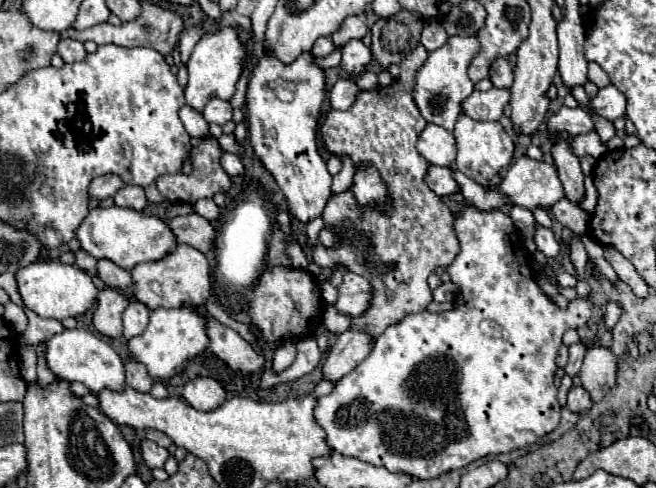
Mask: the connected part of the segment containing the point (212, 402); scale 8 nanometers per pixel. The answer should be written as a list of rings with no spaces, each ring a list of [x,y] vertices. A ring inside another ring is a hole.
[[[196,377],[184,385],[182,397],[198,411],[212,411],[226,401],[226,391],[210,377]]]

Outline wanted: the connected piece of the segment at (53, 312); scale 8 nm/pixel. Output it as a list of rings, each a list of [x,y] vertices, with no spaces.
[[[48,261],[48,263],[36,263],[20,269],[20,273],[14,275],[18,293],[22,297],[22,303],[34,311],[40,317],[50,317],[50,319],[66,319],[66,317],[76,317],[82,315],[86,309],[92,307],[98,289],[92,283],[92,277],[78,269],[76,265],[64,265],[60,261]]]

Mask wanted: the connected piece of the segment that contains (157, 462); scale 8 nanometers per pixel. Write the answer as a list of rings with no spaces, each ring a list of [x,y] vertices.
[[[148,439],[142,441],[142,457],[144,457],[144,461],[148,463],[150,469],[152,467],[162,467],[164,461],[168,459],[168,455],[170,455],[168,449],[156,445],[154,441],[148,441]]]

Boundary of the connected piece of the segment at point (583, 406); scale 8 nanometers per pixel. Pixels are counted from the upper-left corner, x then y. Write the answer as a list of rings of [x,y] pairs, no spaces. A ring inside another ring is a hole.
[[[572,387],[570,389],[570,393],[568,393],[568,403],[566,403],[566,407],[570,409],[570,411],[574,411],[574,413],[584,413],[584,411],[588,411],[590,407],[592,407],[592,399],[590,399],[590,395],[586,393],[586,389],[584,387]]]

